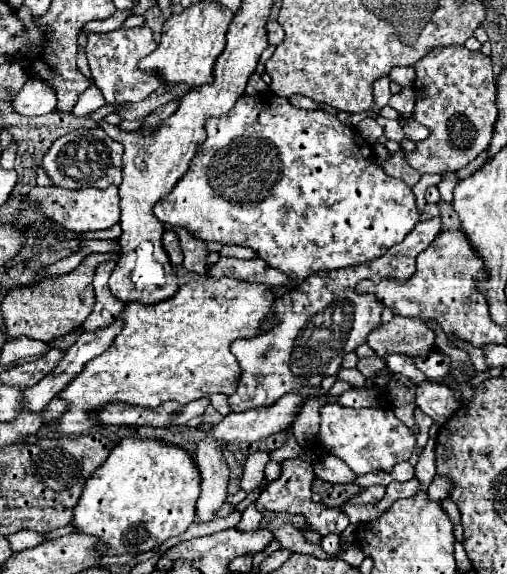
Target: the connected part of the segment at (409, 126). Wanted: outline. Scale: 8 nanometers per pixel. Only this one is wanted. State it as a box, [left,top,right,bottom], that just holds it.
[399,117,429,143]

